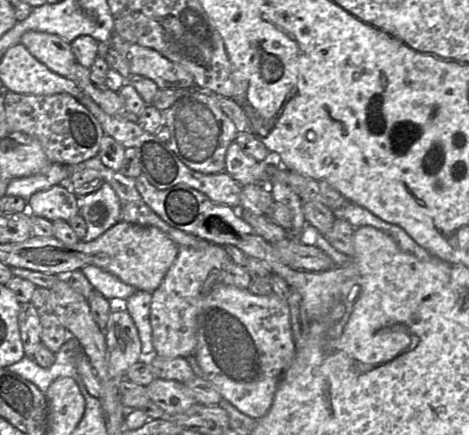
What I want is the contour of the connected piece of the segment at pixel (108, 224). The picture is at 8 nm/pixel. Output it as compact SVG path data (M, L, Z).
M105 182L98 191L78 198L80 198L79 214L84 218L87 225L86 235L79 241L93 241L120 221L122 203L109 183Z

